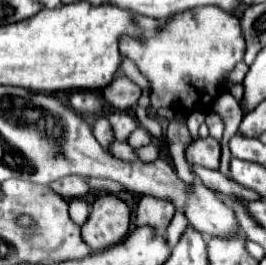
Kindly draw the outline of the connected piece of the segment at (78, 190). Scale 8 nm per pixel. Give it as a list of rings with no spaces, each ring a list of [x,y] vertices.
[[[70,175],[70,177],[62,177],[62,179],[58,179],[58,181],[54,181],[54,183],[50,183],[48,185],[54,193],[58,193],[58,195],[62,195],[64,199],[74,199],[74,197],[84,197],[88,191],[90,191],[90,187],[88,187],[88,183],[86,183],[86,179],[84,177],[78,177],[78,175]]]

